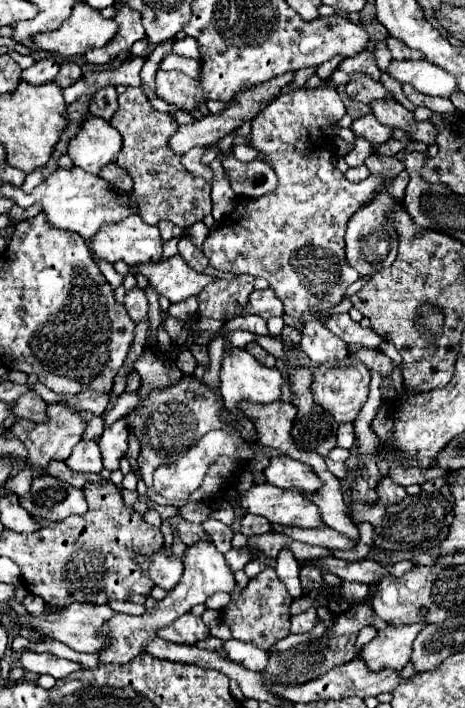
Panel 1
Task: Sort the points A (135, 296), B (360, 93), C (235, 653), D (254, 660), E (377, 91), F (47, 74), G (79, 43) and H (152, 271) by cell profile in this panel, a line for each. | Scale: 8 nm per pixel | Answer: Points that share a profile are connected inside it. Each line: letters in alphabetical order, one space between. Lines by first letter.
A
B E
C D
F
G
H

